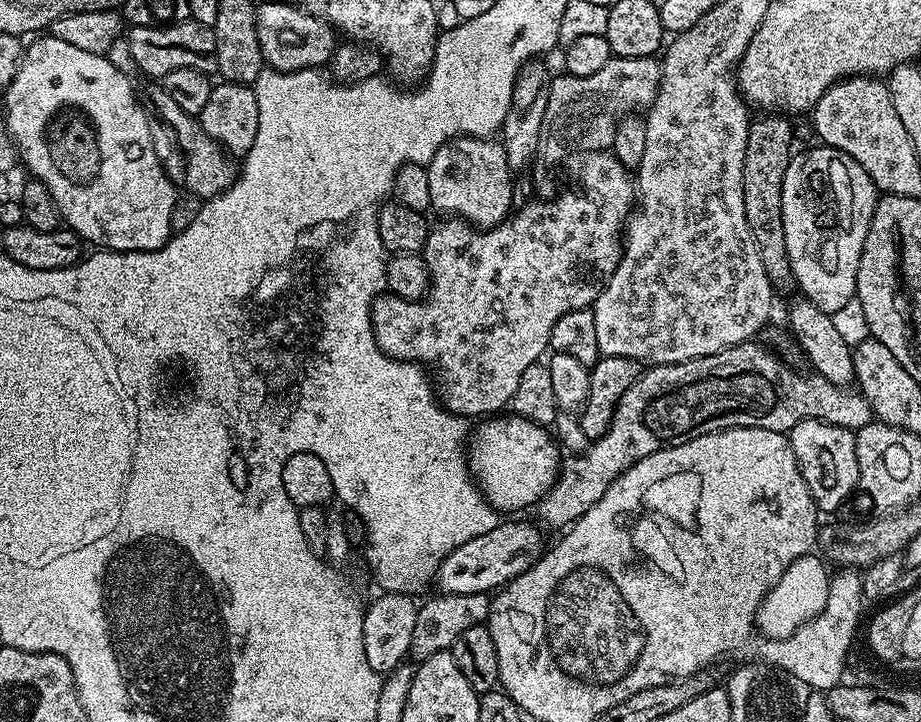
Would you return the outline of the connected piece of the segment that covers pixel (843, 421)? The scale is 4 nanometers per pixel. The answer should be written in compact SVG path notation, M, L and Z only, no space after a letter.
M757 342L735 344L732 348L722 350L718 354L694 358L693 360L687 360L681 364L658 364L649 367L647 370L641 371L640 376L634 382L634 386L630 386L630 390L626 390L626 394L622 394L622 398L618 402L616 412L613 414L612 421L606 432L598 437L598 439L591 441L582 454L569 455L567 459L561 463L560 474L556 477L556 485L540 499L539 504L535 505L534 512L540 515L541 521L539 520L539 523L541 525L549 524L552 528L560 528L559 530L567 529L579 516L586 514L586 510L590 510L590 506L594 506L594 502L598 502L598 498L602 498L602 494L606 494L606 490L610 490L612 483L615 482L623 472L630 470L630 466L642 462L642 458L646 458L658 450L685 444L694 438L705 436L711 432L721 432L727 428L761 428L762 430L774 430L775 432L787 434L791 432L794 426L798 426L798 422L802 422L803 420L821 420L827 424L849 428L851 432L856 433L862 426L873 423L874 417L870 402L866 402L866 398L860 391L853 390L851 387L843 384L835 384L821 376L809 374L807 371L805 371L806 373L795 372L795 370L792 369L793 365L788 362L782 362L781 357L777 355L775 351L769 350L763 343L761 343L762 345L756 343Z

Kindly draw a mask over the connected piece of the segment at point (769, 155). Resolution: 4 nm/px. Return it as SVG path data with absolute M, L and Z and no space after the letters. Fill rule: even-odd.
M780 114L761 116L764 116L761 120L753 119L748 125L742 166L742 202L746 206L746 223L750 226L754 246L758 246L758 258L762 258L762 266L766 266L766 278L770 278L777 293L788 292L797 287L797 282L786 250L786 230L782 226L782 182L786 178L786 166L794 155L794 124Z

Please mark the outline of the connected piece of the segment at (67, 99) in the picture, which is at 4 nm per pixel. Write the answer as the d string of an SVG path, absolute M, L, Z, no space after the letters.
M50 34L41 35L32 42L33 44L29 48L27 45L23 49L18 70L14 74L10 86L3 89L2 92L2 96L4 96L2 123L8 127L8 132L12 136L12 142L16 146L22 164L32 171L29 173L35 179L40 180L46 186L46 190L50 190L50 198L54 198L61 221L75 232L81 241L88 243L89 240L90 243L96 244L92 246L109 252L158 250L163 244L167 244L173 235L170 226L170 210L174 210L178 189L172 183L172 179L164 173L164 167L160 165L158 154L154 150L154 138L150 134L148 113L142 100L136 97L136 92L132 89L132 84L128 81L131 79L115 68L108 61L107 55L99 56L90 54L87 50L78 50L78 46L70 46L70 42L62 42Z

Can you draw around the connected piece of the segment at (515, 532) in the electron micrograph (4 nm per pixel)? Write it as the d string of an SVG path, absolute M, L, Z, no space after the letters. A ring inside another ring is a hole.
M524 518L505 519L508 521L496 523L489 533L471 538L462 546L458 546L437 568L434 577L435 586L440 587L437 589L449 596L491 593L503 588L508 581L518 578L518 574L530 570L530 566L534 566L534 562L538 562L542 555L539 532L541 529L535 523L527 524L520 519Z

